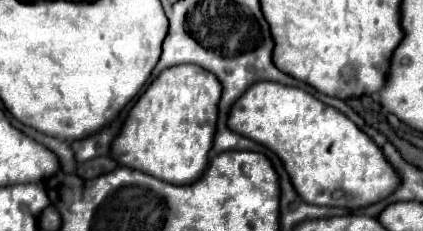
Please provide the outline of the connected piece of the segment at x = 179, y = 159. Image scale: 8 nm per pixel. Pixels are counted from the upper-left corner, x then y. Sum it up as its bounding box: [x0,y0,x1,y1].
[110,64,220,184]

